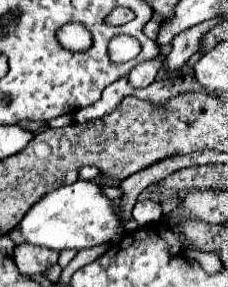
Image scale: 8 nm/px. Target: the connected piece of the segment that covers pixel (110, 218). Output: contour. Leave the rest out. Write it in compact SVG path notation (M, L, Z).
M78 179L72 185L54 189L46 193L46 197L40 197L40 201L36 201L22 217L18 229L22 233L24 243L62 251L62 249L84 249L114 241L120 235L120 221L110 199L102 195L102 187L94 181Z

